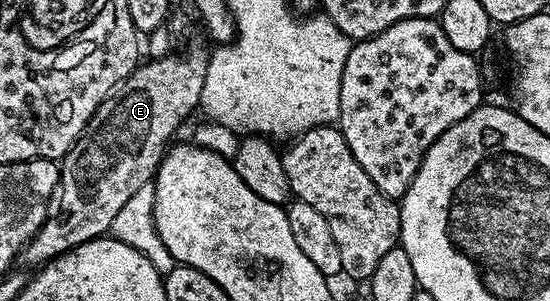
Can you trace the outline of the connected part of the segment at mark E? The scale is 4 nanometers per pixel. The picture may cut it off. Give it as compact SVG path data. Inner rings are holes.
M198 45L179 57L143 60L104 103L100 103L86 125L86 132L61 158L52 212L34 238L23 245L16 258L19 266L41 267L80 243L111 232L113 220L124 203L144 184L153 182L158 164L171 144L170 136L193 109L201 106L207 60L207 50Z

